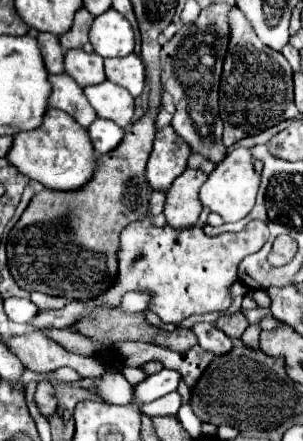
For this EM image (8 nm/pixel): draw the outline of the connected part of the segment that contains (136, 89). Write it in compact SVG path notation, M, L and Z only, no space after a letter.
M128 54L124 58L104 58L106 80L126 88L134 98L144 90L144 64L138 54Z

